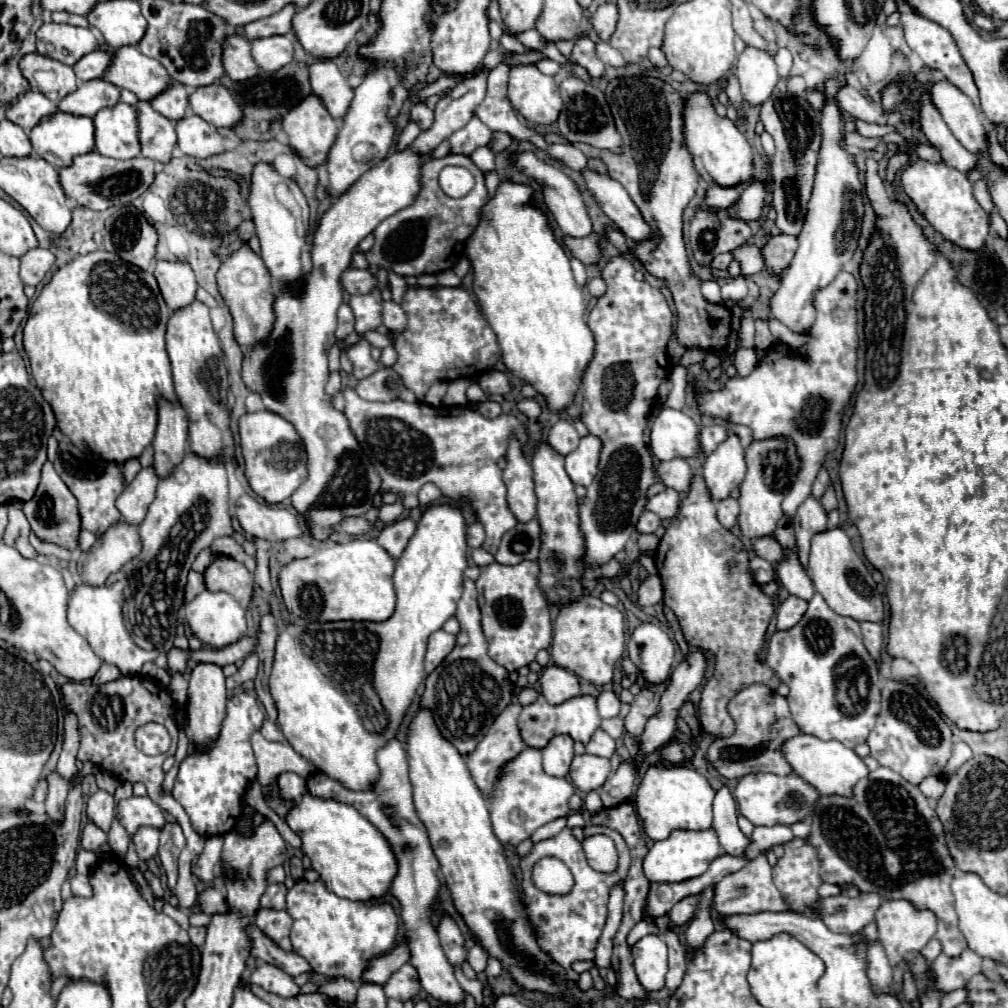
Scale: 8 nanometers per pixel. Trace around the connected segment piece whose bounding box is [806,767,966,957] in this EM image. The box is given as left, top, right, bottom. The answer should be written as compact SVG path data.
M878 767L854 785L850 797L820 795L810 817L812 825L806 843L818 853L822 881L836 883L840 887L856 887L860 893L878 893L884 899L904 899L920 911L932 911L938 919L936 939L942 943L942 953L948 957L960 957L960 953L966 949L966 939L958 929L958 917L954 913L950 893L950 881L956 873L956 863L948 851L944 827L936 815L934 803L926 799L916 785L908 783L902 775L888 767Z

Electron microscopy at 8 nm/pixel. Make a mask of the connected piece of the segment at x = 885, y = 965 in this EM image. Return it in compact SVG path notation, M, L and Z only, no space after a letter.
M880 943L868 947L868 977L878 991L890 991L892 987L892 967L884 955Z

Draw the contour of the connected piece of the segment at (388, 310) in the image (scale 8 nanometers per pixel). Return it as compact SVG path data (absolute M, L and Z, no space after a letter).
M384 301L382 303L382 323L390 331L402 331L406 327L406 313L402 307L394 301Z

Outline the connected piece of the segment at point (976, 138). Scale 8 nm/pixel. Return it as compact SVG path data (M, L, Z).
M938 79L932 85L932 103L940 111L954 137L970 153L978 155L986 151L986 131L982 115L960 89L956 89L946 79Z

